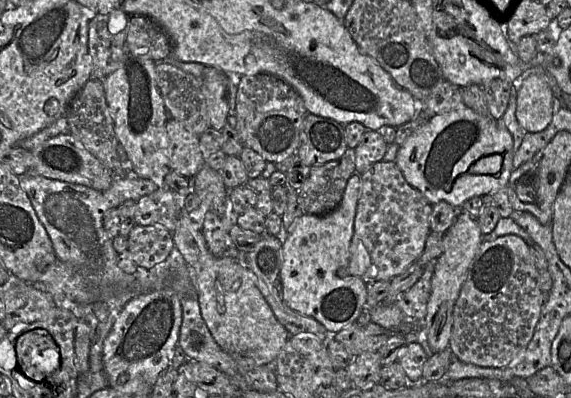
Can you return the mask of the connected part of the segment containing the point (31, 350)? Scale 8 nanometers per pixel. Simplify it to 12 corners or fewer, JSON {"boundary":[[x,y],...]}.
{"boundary":[[41,328],[16,342],[18,365],[40,382],[60,364],[58,345]]}

